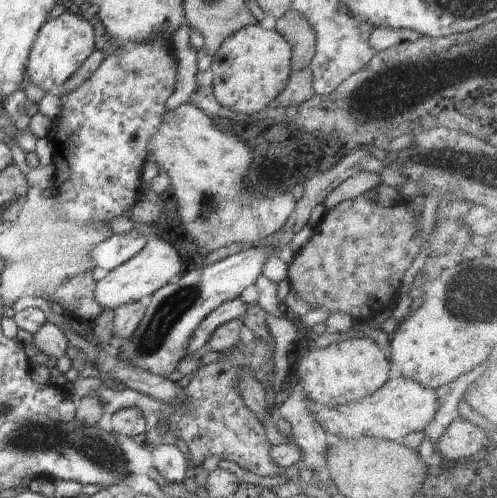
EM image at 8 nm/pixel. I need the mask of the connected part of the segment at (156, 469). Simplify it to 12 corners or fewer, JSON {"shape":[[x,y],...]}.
{"shape":[[176,445],[152,450],[153,472],[187,482],[188,464]]}

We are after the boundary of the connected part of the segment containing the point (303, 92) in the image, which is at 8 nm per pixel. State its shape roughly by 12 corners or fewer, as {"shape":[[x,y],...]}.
{"shape":[[309,68],[292,70],[270,107],[296,106],[315,95]]}

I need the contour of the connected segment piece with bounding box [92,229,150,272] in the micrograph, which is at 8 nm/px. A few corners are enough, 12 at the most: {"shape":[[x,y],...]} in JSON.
{"shape":[[136,229],[94,247],[95,267],[108,272],[136,256],[147,237]]}

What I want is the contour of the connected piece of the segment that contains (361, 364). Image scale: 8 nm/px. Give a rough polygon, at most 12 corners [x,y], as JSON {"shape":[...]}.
{"shape":[[352,337],[298,354],[296,376],[323,405],[363,399],[391,362]]}

